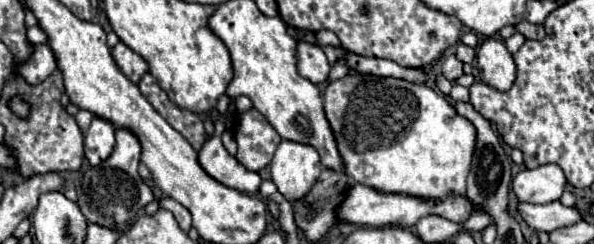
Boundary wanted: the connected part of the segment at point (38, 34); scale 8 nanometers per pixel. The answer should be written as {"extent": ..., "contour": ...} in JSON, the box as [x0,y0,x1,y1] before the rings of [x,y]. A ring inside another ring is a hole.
{"extent":[26,25,48,45],"contour":[[[38,25],[26,29],[26,39],[28,39],[28,43],[32,43],[32,45],[38,45],[38,43],[46,43],[46,41],[48,41],[46,33],[44,33]]]}

